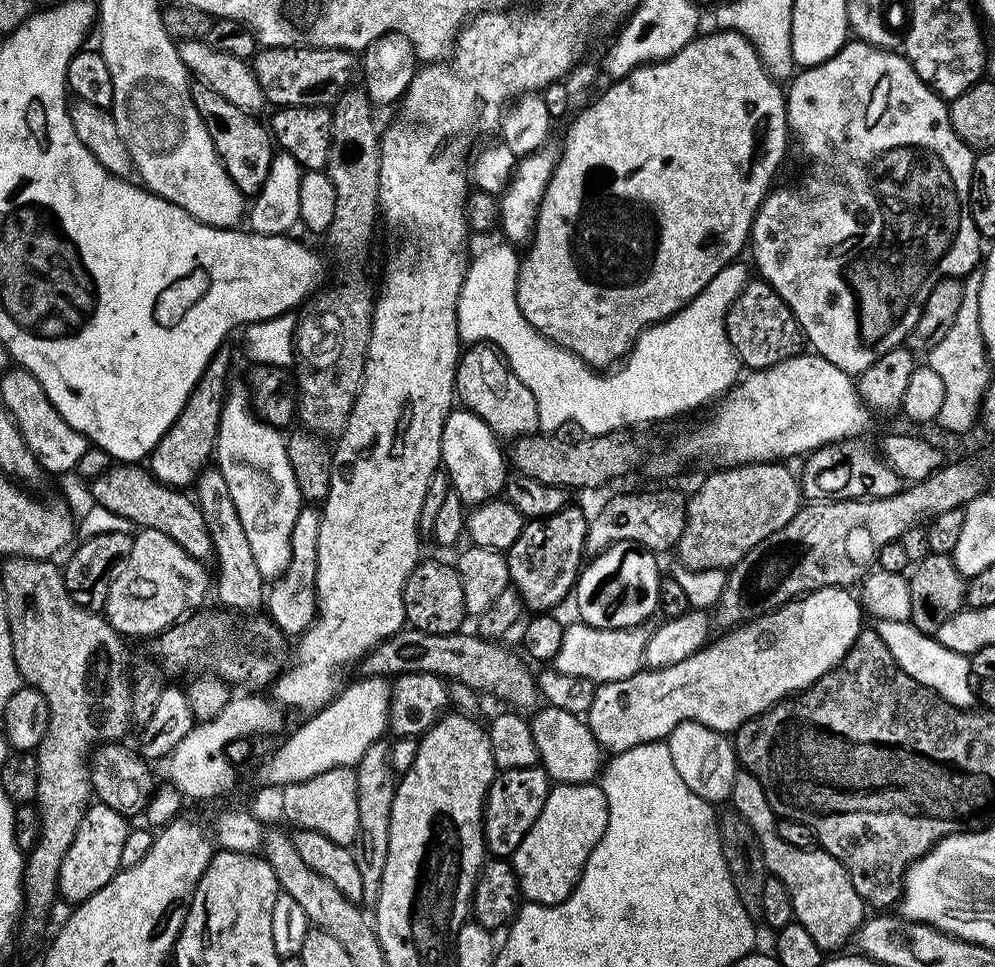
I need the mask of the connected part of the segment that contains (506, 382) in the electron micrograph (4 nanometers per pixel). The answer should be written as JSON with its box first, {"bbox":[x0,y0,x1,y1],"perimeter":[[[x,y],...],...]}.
{"bbox":[454,344,540,441],"perimeter":[[[473,344],[461,351],[460,360],[456,363],[454,396],[469,412],[478,414],[497,438],[505,441],[533,435],[540,428],[534,394],[526,390],[524,383],[513,374],[503,356],[491,344]]]}

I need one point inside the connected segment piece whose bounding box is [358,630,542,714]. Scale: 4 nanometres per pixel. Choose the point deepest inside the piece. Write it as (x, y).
(484, 665)

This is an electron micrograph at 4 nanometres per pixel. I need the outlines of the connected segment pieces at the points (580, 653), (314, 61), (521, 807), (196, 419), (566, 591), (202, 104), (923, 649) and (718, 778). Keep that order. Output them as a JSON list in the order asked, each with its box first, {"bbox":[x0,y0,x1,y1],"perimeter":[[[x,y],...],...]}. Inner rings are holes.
[{"bbox":[552,622,653,684],"perimeter":[[[583,622],[568,624],[564,629],[562,645],[552,661],[555,671],[571,674],[574,677],[586,678],[597,684],[621,681],[641,671],[644,661],[646,642],[652,636],[653,627],[648,624],[632,629],[596,628]]]},{"bbox":[250,47,358,108],"perimeter":[[[261,47],[250,61],[252,73],[256,76],[258,86],[264,91],[264,99],[276,108],[328,108],[335,104],[343,92],[353,87],[352,75],[357,75],[358,60],[353,53],[344,48],[265,48]]]},{"bbox":[484,766,550,858],"perimeter":[[[540,766],[497,771],[484,799],[484,846],[493,857],[510,858],[546,805],[550,779]]]},{"bbox":[146,346,229,490],"perimeter":[[[221,346],[210,358],[206,370],[202,370],[194,390],[190,390],[186,406],[182,406],[170,430],[162,434],[162,438],[152,447],[147,457],[146,467],[157,483],[175,490],[188,490],[195,485],[196,479],[204,473],[205,468],[209,467],[216,450],[219,419],[222,418],[223,404],[229,387],[228,352],[227,347]]]},{"bbox":[507,506,589,614],"perimeter":[[[568,506],[550,517],[529,519],[518,542],[507,550],[508,579],[520,595],[525,609],[532,614],[548,614],[573,595],[585,563],[584,543],[589,517],[580,508]]]},{"bbox":[192,82,274,198],"perimeter":[[[199,82],[193,83],[192,101],[210,134],[214,144],[214,150],[226,174],[238,186],[238,190],[246,198],[251,198],[260,191],[262,182],[266,182],[266,174],[270,174],[270,166],[274,155],[274,141],[269,129],[259,124],[257,117],[251,112],[238,110],[222,94],[210,90],[210,86]]]},{"bbox":[874,620,977,709],"perimeter":[[[881,620],[874,630],[880,635],[882,642],[886,642],[886,650],[890,650],[894,662],[898,662],[898,666],[906,670],[906,674],[910,674],[914,682],[926,686],[931,692],[937,692],[943,700],[956,708],[971,709],[977,703],[969,657],[954,650],[946,650],[946,646],[939,644],[935,635],[918,630],[908,620]]]},{"bbox":[666,720,738,806],"perimeter":[[[684,720],[674,726],[666,743],[682,782],[686,782],[686,786],[690,786],[698,798],[716,806],[719,800],[727,801],[731,797],[738,761],[733,741],[725,733],[710,730],[710,726],[702,726],[693,720]]]}]

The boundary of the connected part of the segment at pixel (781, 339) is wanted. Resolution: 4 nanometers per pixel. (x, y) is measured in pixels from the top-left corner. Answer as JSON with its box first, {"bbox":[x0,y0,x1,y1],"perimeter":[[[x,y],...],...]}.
{"bbox":[724,278,802,369],"perimeter":[[[759,278],[749,279],[748,285],[734,298],[724,319],[728,341],[745,369],[772,368],[801,351],[802,333],[794,314],[773,288]]]}

